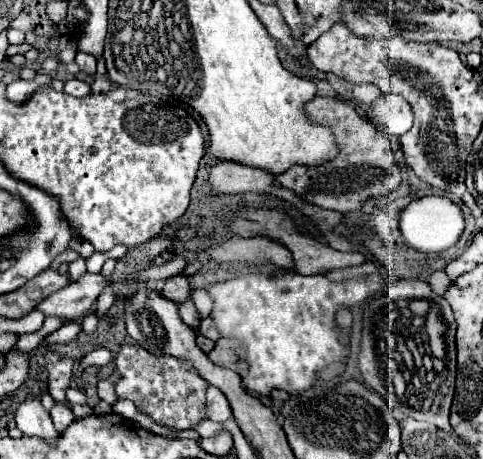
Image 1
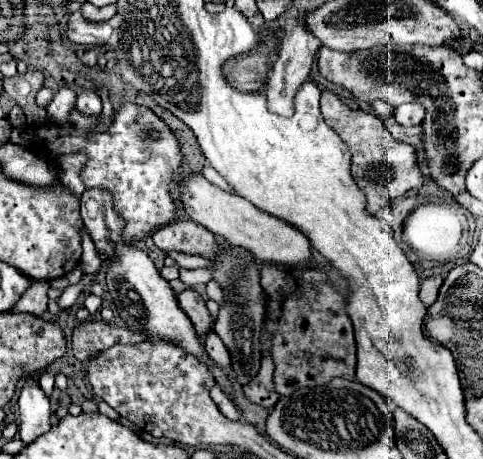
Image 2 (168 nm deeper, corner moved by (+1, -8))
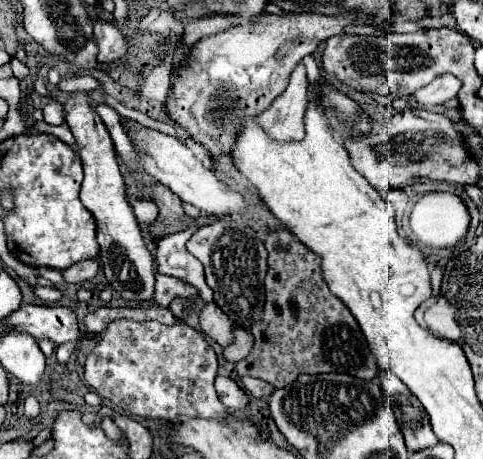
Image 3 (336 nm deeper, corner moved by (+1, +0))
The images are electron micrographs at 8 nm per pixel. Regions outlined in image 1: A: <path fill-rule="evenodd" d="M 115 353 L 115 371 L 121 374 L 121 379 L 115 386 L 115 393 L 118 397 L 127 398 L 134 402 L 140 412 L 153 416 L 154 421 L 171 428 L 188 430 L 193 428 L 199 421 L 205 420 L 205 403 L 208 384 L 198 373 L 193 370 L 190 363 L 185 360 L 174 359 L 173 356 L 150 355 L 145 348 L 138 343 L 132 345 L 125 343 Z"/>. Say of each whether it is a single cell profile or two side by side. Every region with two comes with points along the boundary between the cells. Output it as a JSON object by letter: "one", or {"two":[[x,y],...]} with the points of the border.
{"A":"one"}

